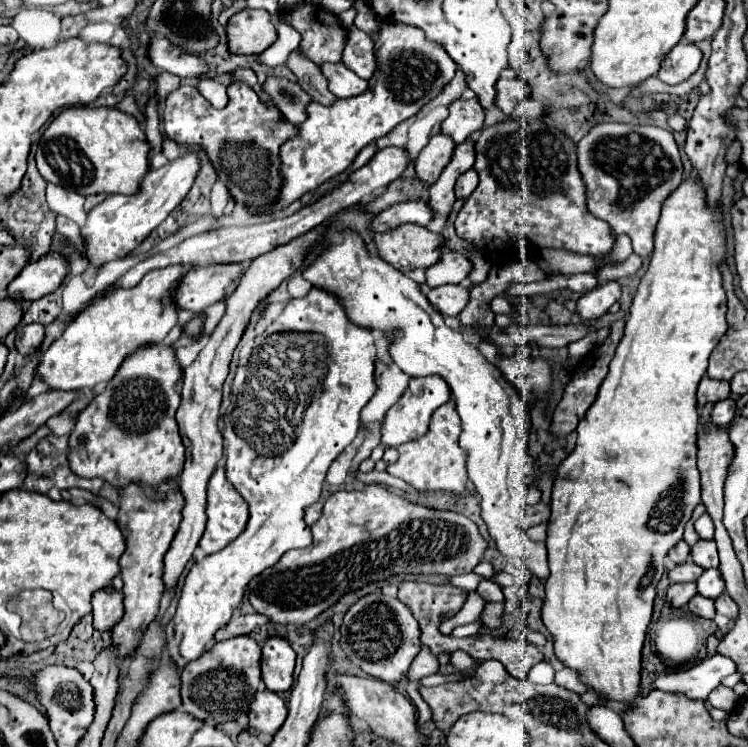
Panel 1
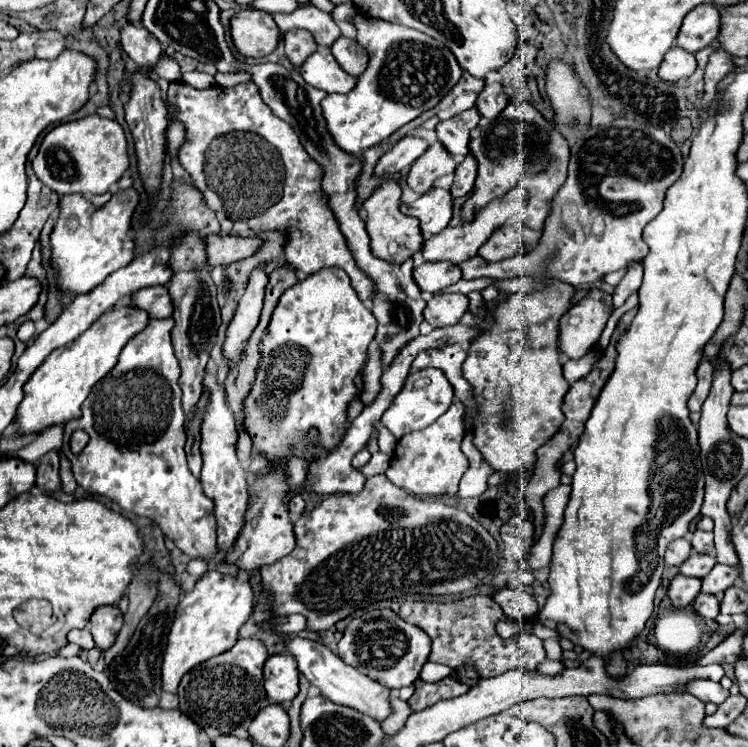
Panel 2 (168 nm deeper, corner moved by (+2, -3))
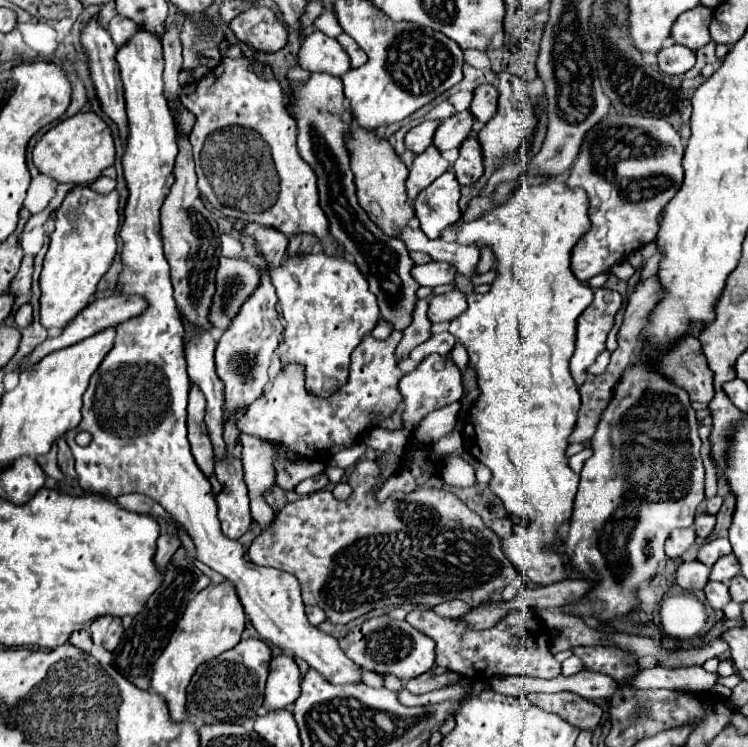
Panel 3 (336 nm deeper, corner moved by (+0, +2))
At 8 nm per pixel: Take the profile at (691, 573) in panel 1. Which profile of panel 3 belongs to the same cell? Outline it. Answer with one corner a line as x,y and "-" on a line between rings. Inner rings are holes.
716,538
716,540
710,540
706,544
700,546
698,550
698,560
702,564
708,564
708,566
714,566
716,560
724,554
730,554
732,552
732,546
728,542
728,538

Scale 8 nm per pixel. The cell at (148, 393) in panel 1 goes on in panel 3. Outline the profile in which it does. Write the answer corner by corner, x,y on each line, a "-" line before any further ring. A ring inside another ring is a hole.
138,28
138,32
118,48
116,60
120,64
120,76
124,82
126,92
126,112
128,112
128,146
122,158
124,168
124,180
128,188
128,200
124,206
124,222
120,228
122,238
122,272
118,276
118,288
122,296
142,296
148,302
148,308
122,322
122,326
116,328
116,338
112,350
102,360
102,366
94,372
90,386
84,394
84,408
82,408
82,422
76,426
76,430
70,430
66,434
66,442
72,448
74,460
76,460
76,472
78,482
84,492
90,494
102,494
110,498
118,498
122,494
140,492
156,502
162,504
162,508
180,522
188,534
194,540
196,546
196,558
202,560
212,570
226,576
240,598
240,604
244,606
246,616
250,618
256,632
262,636
262,640
280,646
286,654
298,656
308,662
308,666
316,668
328,682
342,684
342,682
360,682
360,670
338,646
338,640
330,634
324,634
316,626
312,626
304,614
304,602
300,598
300,584
296,576
286,574
276,568
262,568
252,564
244,558
244,548
240,542
230,540
222,534
220,522
216,516
216,498
212,494
212,486
208,478
198,470
194,456
190,454
190,444
186,438
186,402
190,392
190,380
186,374
186,358
184,358
184,326
180,320
180,312
176,308
174,296
172,296
172,284
170,284
170,266
164,258
162,250
162,236
160,236
160,208
164,198
168,196
172,184
174,184
174,160
178,154
176,144
176,124
174,116
168,108
168,102
164,98
164,82
162,82
162,70
164,70
164,58
162,58
162,42
156,34
-
78,432
90,432
92,442
88,446
78,446
74,442

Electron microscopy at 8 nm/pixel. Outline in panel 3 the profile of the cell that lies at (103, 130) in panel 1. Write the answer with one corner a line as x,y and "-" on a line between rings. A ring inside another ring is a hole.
94,112
76,114
50,128
34,146
34,166
58,182
94,182
100,172
114,164
114,140
108,124

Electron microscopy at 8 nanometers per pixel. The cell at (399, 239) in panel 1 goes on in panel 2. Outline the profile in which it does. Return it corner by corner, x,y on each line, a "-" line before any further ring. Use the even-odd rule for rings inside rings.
384,181
384,185
376,189
372,197
366,199
366,203
362,203
366,211
366,231
370,235
372,253
380,259
386,259
388,263
398,263
398,265
420,253
424,245
424,237
416,219
400,213
400,195
402,191
396,181

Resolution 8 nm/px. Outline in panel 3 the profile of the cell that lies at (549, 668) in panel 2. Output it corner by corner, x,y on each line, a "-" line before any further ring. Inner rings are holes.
570,656
570,658
566,658
566,660
562,662
562,674
564,674
564,676
574,676
574,674
578,674
582,668
584,668
584,664
580,662
578,656

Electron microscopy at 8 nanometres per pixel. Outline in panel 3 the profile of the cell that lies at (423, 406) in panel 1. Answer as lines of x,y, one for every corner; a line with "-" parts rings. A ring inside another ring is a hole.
430,354
428,358
424,358
418,364
416,370
404,374
398,388
400,388
400,394
404,396
402,420
404,420
404,426
408,430
414,430
428,412
438,410
446,404
458,402
462,398
462,392
464,392
460,368
454,364
454,360
450,356
440,356
440,354

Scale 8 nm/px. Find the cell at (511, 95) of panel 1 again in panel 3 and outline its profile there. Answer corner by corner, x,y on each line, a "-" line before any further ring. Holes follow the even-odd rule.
482,84
478,86
478,90
474,90
474,98
470,102
470,114
480,120
480,122
488,122
494,116
498,96
492,84

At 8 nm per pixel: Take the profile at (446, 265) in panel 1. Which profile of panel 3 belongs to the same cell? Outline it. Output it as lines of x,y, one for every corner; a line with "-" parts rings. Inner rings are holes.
432,260
428,264
412,268
412,278
420,286
430,286
430,288
454,282
454,274
456,274
456,268
448,262
434,262

